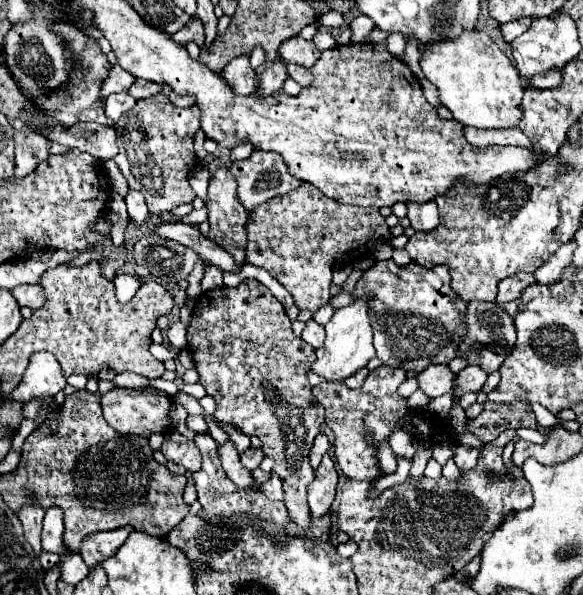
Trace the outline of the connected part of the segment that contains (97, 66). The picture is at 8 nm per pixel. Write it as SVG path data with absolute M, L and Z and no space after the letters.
M54 22L50 26L50 30L58 36L62 36L68 44L68 50L72 54L72 60L74 60L74 68L70 72L70 78L64 86L48 92L48 94L42 94L42 96L32 96L30 102L40 110L40 112L48 112L52 118L58 120L60 126L64 128L70 128L74 126L76 122L98 122L102 126L114 126L114 120L110 120L106 114L104 114L104 100L100 98L100 88L104 84L104 80L108 78L108 72L110 72L110 62L106 60L106 56L100 52L100 46L96 40L84 36L76 26L72 24L62 24L62 22Z

